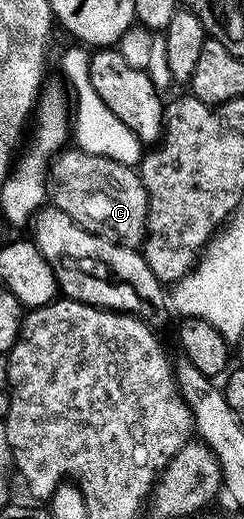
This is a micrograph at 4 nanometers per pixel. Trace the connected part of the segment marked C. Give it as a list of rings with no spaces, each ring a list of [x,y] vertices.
[[[78,150],[60,152],[52,160],[49,169],[49,200],[54,207],[69,214],[69,218],[73,218],[73,222],[77,222],[82,228],[104,236],[115,244],[138,249],[147,234],[147,191],[143,179],[132,165],[113,162],[113,158],[101,158],[97,154]]]

